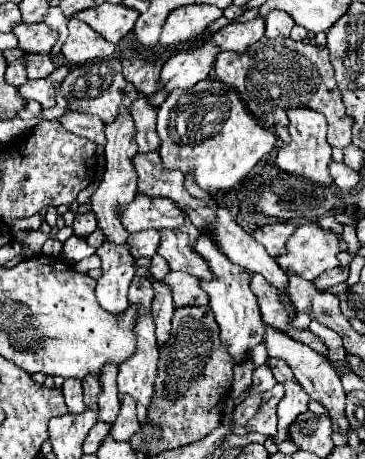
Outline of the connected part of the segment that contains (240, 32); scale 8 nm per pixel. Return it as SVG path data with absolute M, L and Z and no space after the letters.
M256 17L246 23L232 21L224 29L212 35L212 41L222 49L222 51L236 51L242 53L246 51L252 43L256 43L264 35L264 17Z

